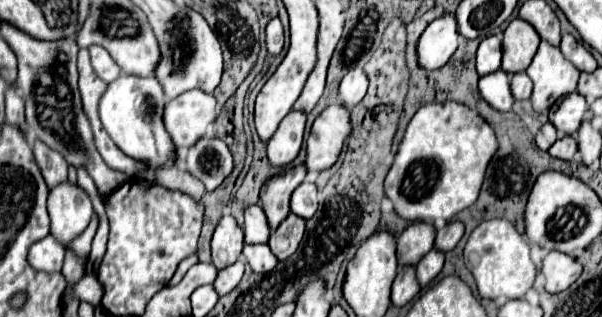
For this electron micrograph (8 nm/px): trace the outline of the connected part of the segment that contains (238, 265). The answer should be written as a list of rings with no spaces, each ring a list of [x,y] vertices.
[[[242,260],[234,262],[230,268],[224,268],[224,270],[220,270],[220,274],[218,274],[218,280],[214,282],[214,288],[216,288],[216,292],[218,292],[220,296],[224,296],[224,294],[232,292],[232,290],[234,290],[234,288],[240,284],[242,276],[244,276],[244,262],[242,262]]]

